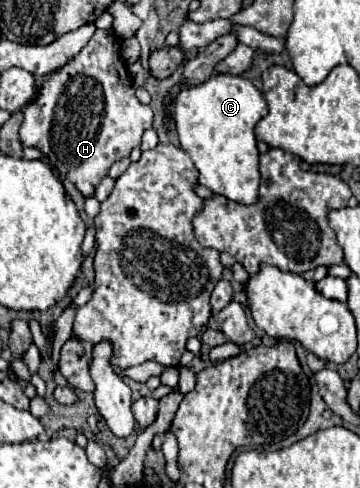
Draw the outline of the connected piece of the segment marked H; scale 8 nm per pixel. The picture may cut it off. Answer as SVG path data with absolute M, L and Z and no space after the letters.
M97 29L88 45L70 63L66 63L66 67L42 79L42 85L44 87L38 99L26 105L26 109L22 111L24 121L20 127L20 141L26 147L36 147L38 151L42 151L58 167L58 171L62 171L68 181L78 187L84 197L94 195L94 189L98 187L102 177L108 175L112 163L128 157L130 151L140 145L142 133L150 129L154 121L152 109L148 105L142 105L134 95L132 79L120 57L120 41L109 29Z

